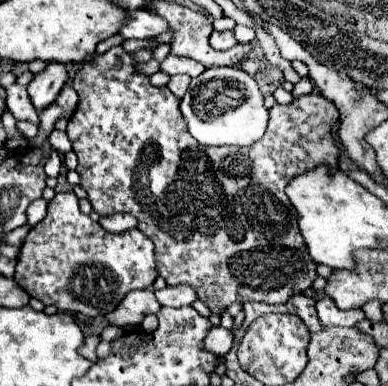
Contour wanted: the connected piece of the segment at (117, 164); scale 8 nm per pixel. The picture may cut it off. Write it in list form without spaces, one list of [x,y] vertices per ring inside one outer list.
[[[112,47],[104,55],[94,55],[90,61],[86,61],[82,65],[82,69],[76,73],[76,77],[72,81],[72,89],[76,89],[76,93],[78,93],[78,105],[76,105],[74,115],[68,121],[66,133],[68,133],[70,141],[72,141],[72,149],[74,149],[76,157],[78,157],[76,171],[80,175],[80,187],[84,187],[84,191],[88,193],[88,201],[92,203],[92,209],[98,215],[130,213],[130,215],[134,215],[138,219],[138,229],[154,243],[156,271],[158,271],[160,277],[164,277],[164,281],[168,285],[188,283],[190,287],[196,289],[198,299],[202,299],[212,313],[222,313],[222,309],[226,309],[234,301],[240,301],[240,303],[246,303],[246,301],[286,303],[286,299],[290,299],[296,293],[306,291],[314,283],[314,279],[316,279],[316,263],[306,253],[304,239],[302,239],[302,235],[298,231],[298,225],[296,225],[296,211],[288,203],[288,197],[284,195],[284,187],[288,185],[288,179],[292,179],[294,175],[304,173],[304,171],[308,171],[308,169],[312,169],[316,165],[332,165],[332,167],[338,165],[340,147],[338,147],[336,139],[332,137],[332,127],[338,121],[338,111],[336,111],[332,101],[324,99],[318,93],[310,93],[310,95],[304,95],[300,99],[294,99],[290,105],[278,105],[276,103],[270,109],[268,129],[266,129],[264,137],[258,143],[254,143],[250,147],[204,147],[204,145],[196,143],[196,139],[192,139],[192,135],[188,135],[184,117],[182,117],[180,107],[178,107],[180,99],[174,97],[172,91],[168,91],[166,87],[150,85],[148,75],[136,71],[136,61],[122,47]]]

